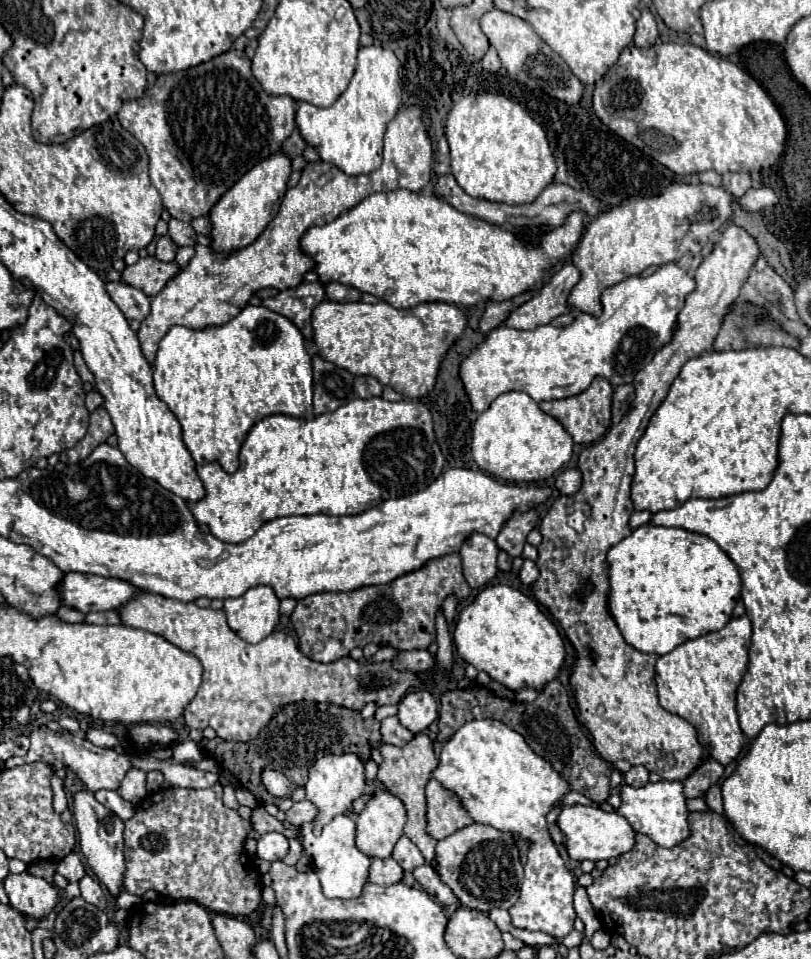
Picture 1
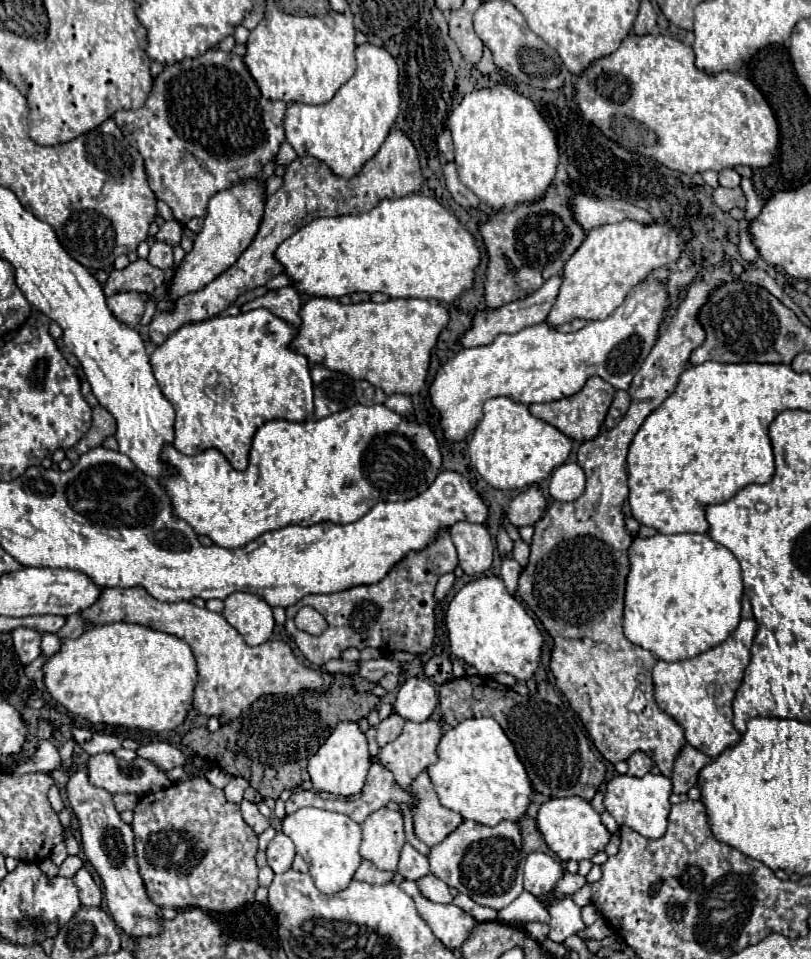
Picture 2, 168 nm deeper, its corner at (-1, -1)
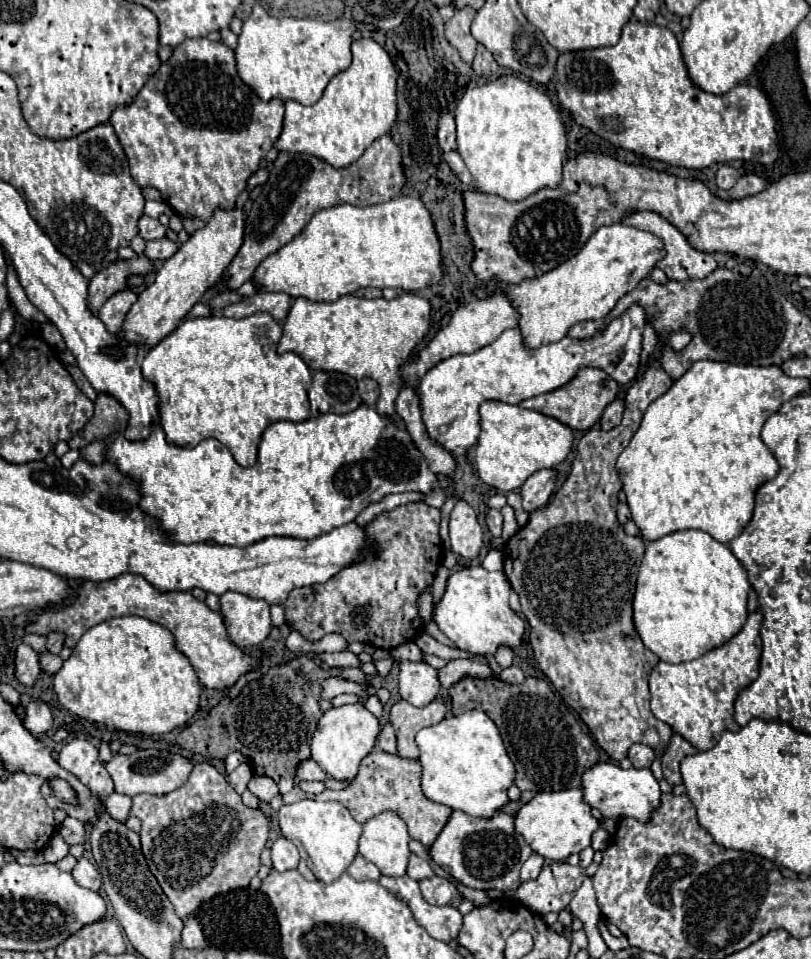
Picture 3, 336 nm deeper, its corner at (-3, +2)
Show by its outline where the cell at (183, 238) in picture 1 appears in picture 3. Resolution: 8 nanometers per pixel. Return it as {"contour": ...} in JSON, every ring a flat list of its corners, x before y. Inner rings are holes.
{"contour":[[141,216,141,220,139,220,137,228,139,228,139,236,141,236,143,240,157,240,157,238,165,238,165,232,167,232,167,228,165,228,159,220,149,218,149,216]]}

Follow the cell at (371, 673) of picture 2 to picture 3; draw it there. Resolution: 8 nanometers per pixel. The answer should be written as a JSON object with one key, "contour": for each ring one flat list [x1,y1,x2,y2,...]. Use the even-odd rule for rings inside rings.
{"contour":[[337,652,337,654,317,654,317,658,327,664,327,666,339,666,339,668,353,668,359,666,361,662,353,652]]}

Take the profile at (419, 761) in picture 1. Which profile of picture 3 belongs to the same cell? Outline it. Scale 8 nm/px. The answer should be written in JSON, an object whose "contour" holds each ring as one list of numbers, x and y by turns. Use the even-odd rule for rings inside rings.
{"contour":[[399,700,391,706,389,722,397,734,397,750,401,758,417,758,419,748,415,744,415,734,431,724,437,724,445,718,447,710,441,700,433,700,423,708,411,706,407,700]]}

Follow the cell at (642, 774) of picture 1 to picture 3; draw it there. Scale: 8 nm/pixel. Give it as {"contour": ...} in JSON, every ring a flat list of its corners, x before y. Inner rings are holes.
{"contour":[[633,744,629,748,629,760,635,768,649,768,655,760,655,750,645,744]]}

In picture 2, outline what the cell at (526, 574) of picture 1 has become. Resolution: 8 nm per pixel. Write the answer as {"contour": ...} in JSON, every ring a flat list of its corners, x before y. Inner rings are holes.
{"contour":[[515,541,515,547,513,547,513,559,525,567,527,565,527,559,529,559,529,545,525,541]]}

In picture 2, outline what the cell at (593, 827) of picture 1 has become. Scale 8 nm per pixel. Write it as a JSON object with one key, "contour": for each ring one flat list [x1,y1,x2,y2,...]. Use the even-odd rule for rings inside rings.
{"contour":[[563,797,543,803,537,815,537,827,543,833,549,849,555,851,563,861,591,859,595,853,605,851,607,843,611,841,609,829,601,823,601,815,581,797]]}

